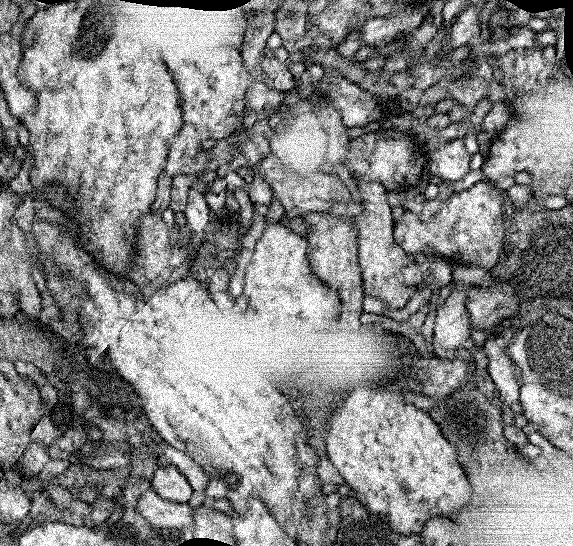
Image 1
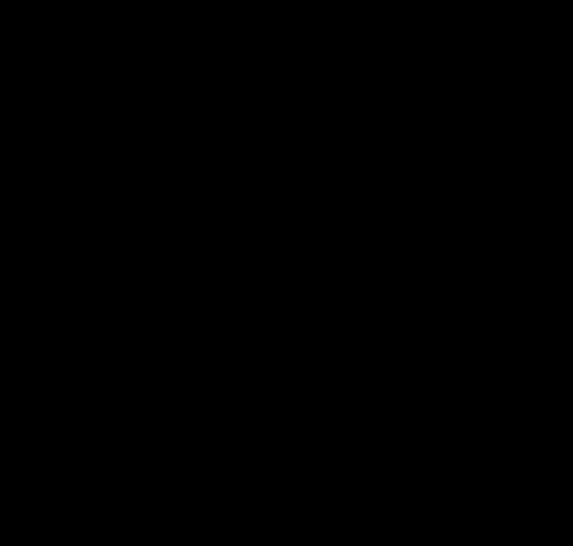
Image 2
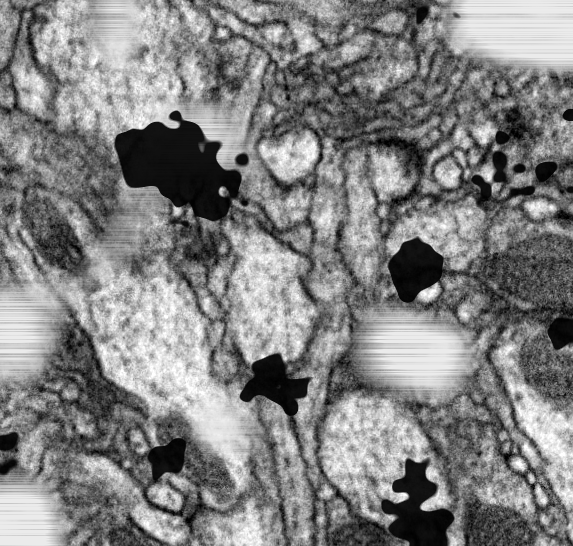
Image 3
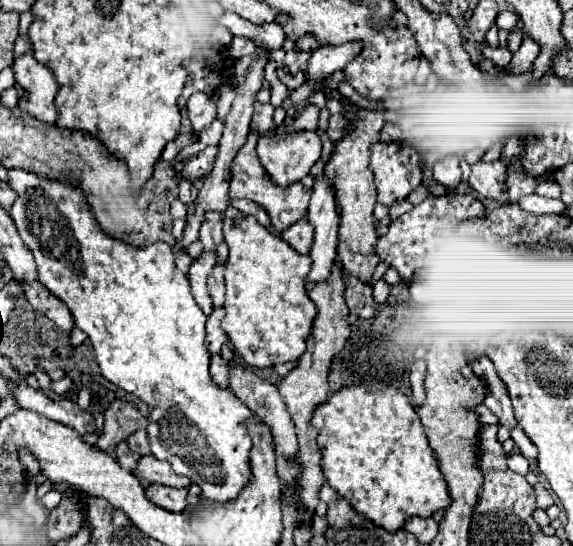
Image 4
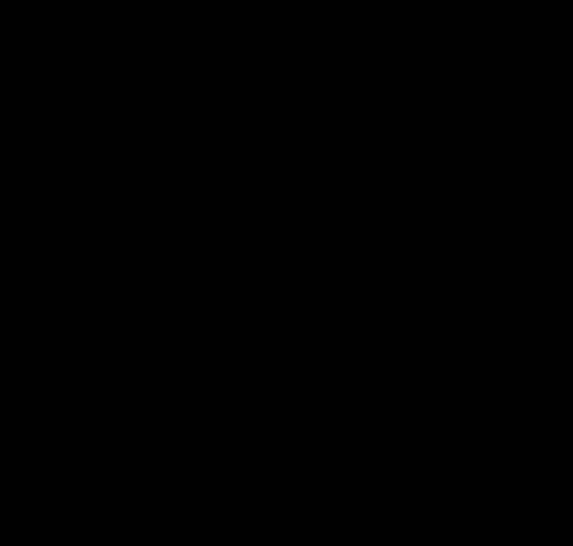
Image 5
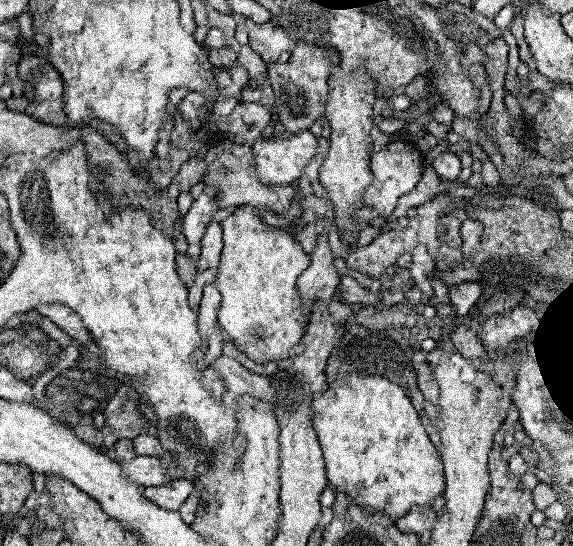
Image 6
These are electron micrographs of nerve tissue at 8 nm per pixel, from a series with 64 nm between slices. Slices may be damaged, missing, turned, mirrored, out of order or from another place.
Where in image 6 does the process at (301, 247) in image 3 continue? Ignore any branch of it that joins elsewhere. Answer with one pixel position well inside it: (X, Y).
(310, 238)

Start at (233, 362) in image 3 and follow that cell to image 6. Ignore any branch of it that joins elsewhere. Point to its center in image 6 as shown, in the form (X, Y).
(213, 387)

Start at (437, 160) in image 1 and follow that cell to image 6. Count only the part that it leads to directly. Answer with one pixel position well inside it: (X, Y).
(447, 164)

